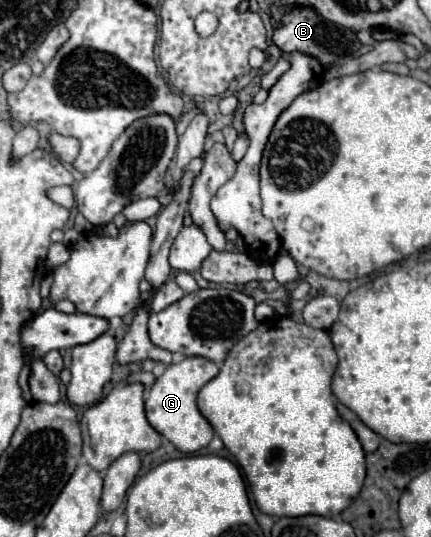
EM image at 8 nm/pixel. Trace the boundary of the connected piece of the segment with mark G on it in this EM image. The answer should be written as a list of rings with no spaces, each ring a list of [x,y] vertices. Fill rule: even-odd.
[[[190,356],[178,364],[170,364],[166,372],[154,382],[150,396],[146,400],[146,418],[150,426],[164,438],[168,438],[180,452],[192,454],[206,448],[214,436],[208,420],[198,412],[196,394],[198,390],[218,374],[218,366],[206,358]]]

